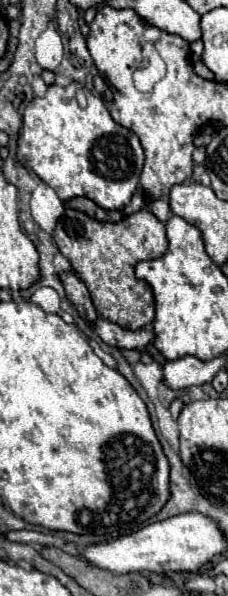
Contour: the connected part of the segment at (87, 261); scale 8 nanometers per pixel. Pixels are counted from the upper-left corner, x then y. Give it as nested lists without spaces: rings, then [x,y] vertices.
[[[65,209],[55,227],[53,239],[73,265],[77,277],[87,285],[99,315],[123,329],[143,329],[155,319],[155,299],[151,287],[135,277],[135,265],[145,259],[157,259],[167,253],[165,223],[149,209],[141,209],[117,223],[101,223],[83,211]]]

